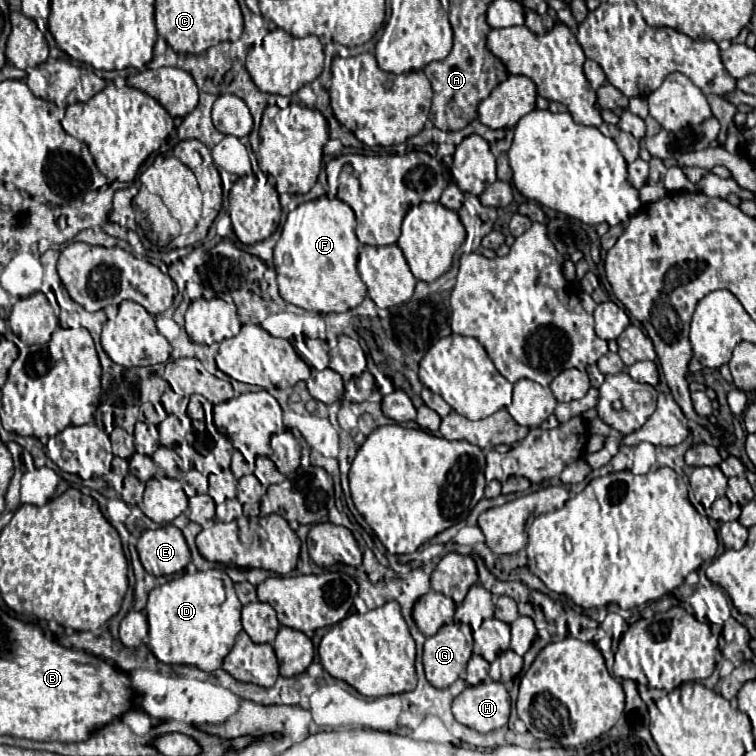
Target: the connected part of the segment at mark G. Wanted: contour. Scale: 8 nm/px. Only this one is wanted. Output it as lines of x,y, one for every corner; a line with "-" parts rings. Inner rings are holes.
448,623
424,643
424,671
434,687
450,687
472,656
472,629
467,624

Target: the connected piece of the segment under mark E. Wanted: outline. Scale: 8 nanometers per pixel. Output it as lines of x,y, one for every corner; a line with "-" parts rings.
172,523
158,527
156,531
144,531
136,549
144,569
156,577
178,573
190,563
184,535

